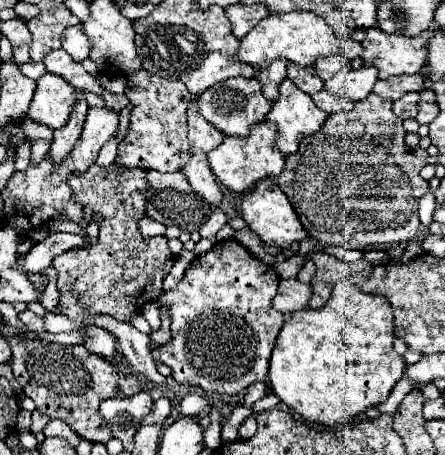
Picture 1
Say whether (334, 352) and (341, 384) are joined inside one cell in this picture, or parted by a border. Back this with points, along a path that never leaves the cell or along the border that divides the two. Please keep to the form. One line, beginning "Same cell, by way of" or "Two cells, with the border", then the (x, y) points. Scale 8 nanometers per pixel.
Same cell, by way of (341, 372)

